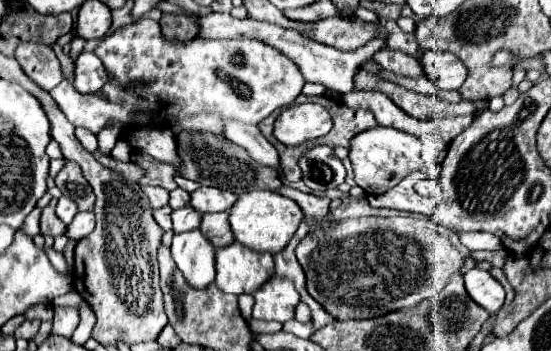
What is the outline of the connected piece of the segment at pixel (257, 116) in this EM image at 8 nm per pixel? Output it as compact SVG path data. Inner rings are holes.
M141 17L133 21L127 27L117 29L109 37L101 41L101 45L95 49L95 53L101 57L103 65L109 71L109 77L113 79L107 83L101 91L103 97L97 95L81 95L77 93L67 81L63 81L59 87L51 91L55 103L65 113L65 117L75 127L85 127L93 133L99 133L109 119L121 119L131 127L131 117L135 111L151 111L153 123L157 125L169 125L171 131L177 135L183 129L197 129L197 131L209 131L215 135L223 135L223 121L225 119L237 119L243 123L257 125L263 121L263 117L271 115L275 109L289 105L281 111L281 115L275 119L275 137L285 145L301 145L309 139L326 135L333 126L329 111L323 105L317 103L303 103L303 105L291 105L293 99L301 93L305 79L299 71L299 67L285 57L275 47L263 43L263 41L249 41L249 39L191 39L189 43L173 43L167 39L161 39L161 27L157 21L149 17ZM135 83L133 89L123 89L123 85Z

